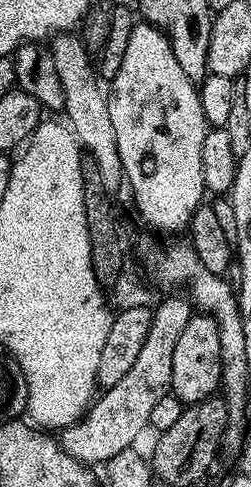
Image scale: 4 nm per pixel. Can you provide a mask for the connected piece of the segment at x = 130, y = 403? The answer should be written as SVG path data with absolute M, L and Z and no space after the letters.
M182 297L167 298L159 307L154 307L149 336L145 336L137 364L133 364L133 368L129 368L127 375L117 380L113 388L106 390L102 395L104 398L100 397L80 421L62 431L61 445L69 456L84 464L106 464L111 457L132 449L136 445L134 442L142 436L143 429L151 426L153 404L157 404L157 400L161 400L161 396L165 396L171 388L177 336L181 336L181 328L189 324L193 313L190 297Z

